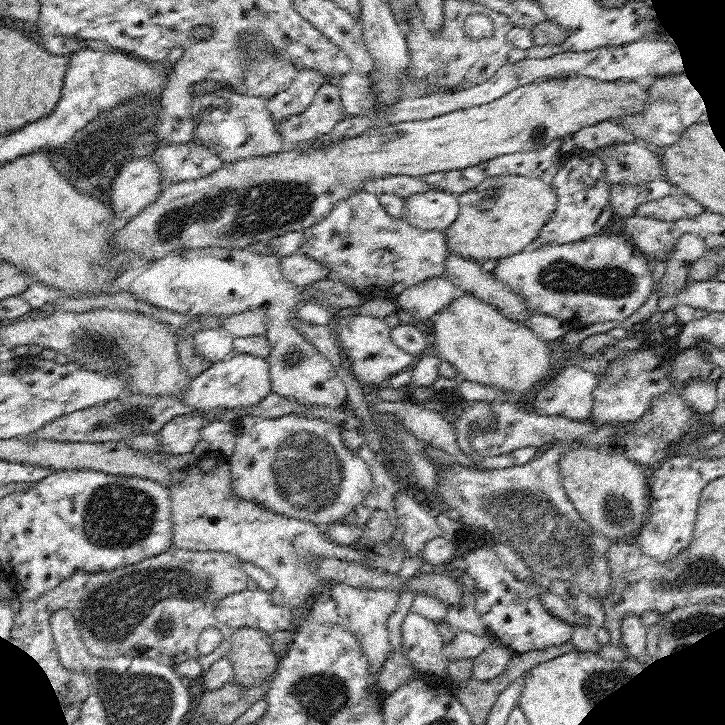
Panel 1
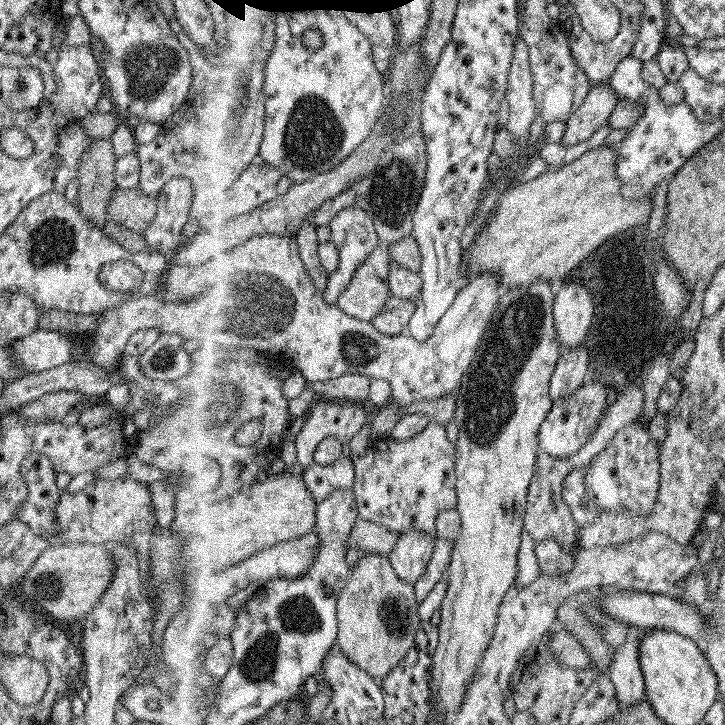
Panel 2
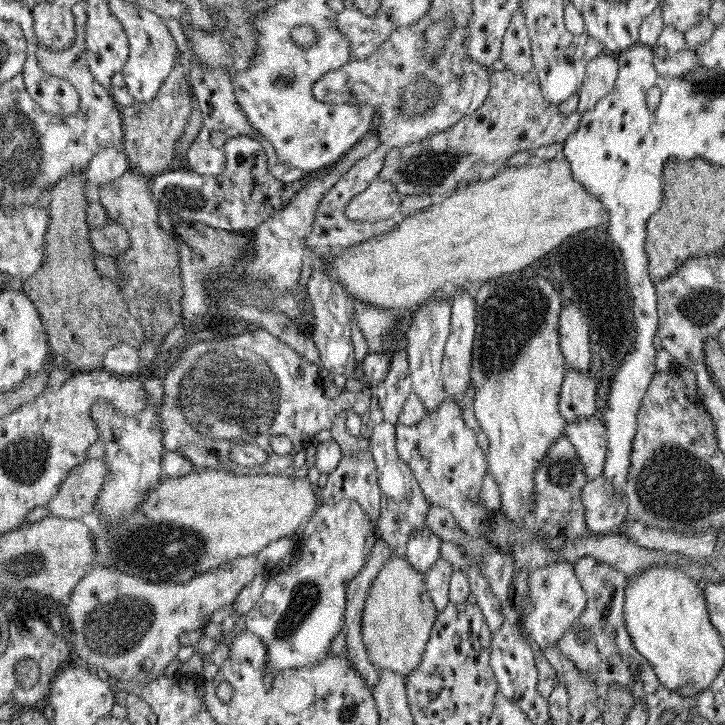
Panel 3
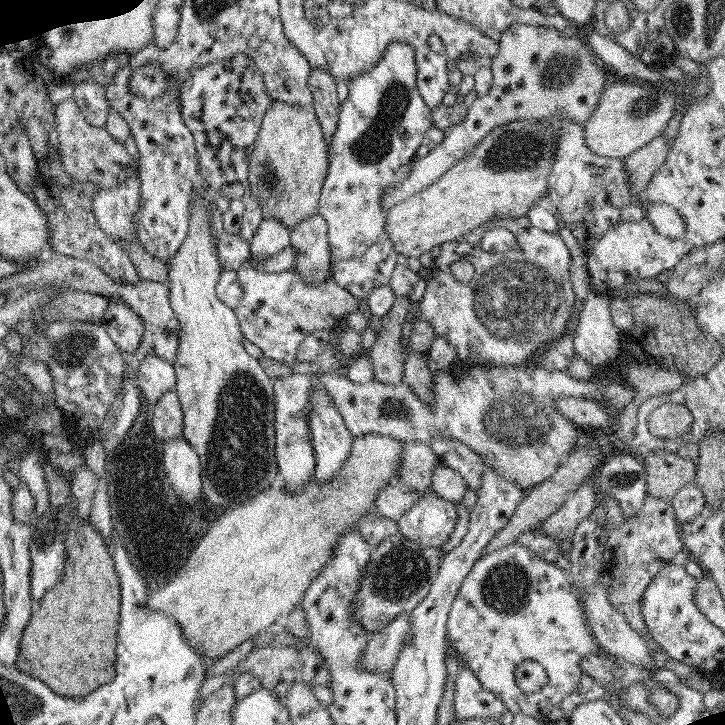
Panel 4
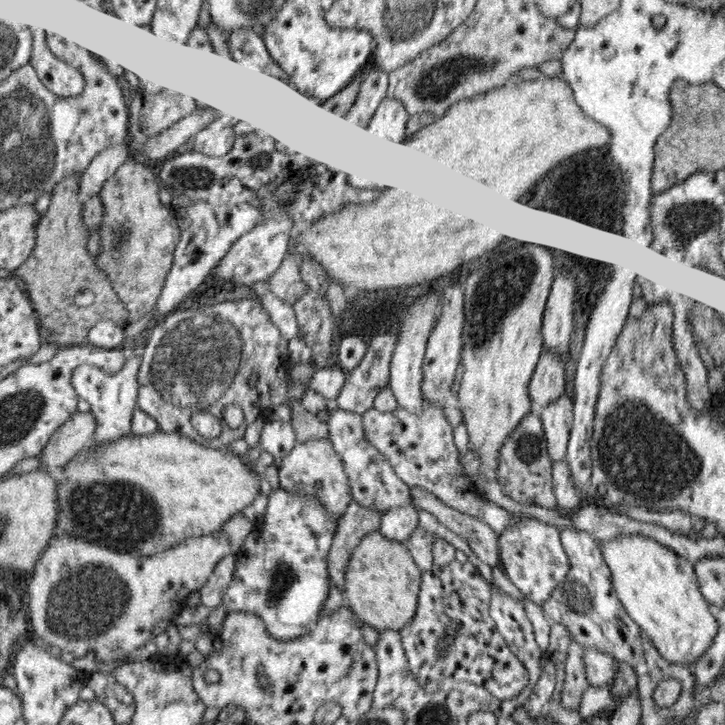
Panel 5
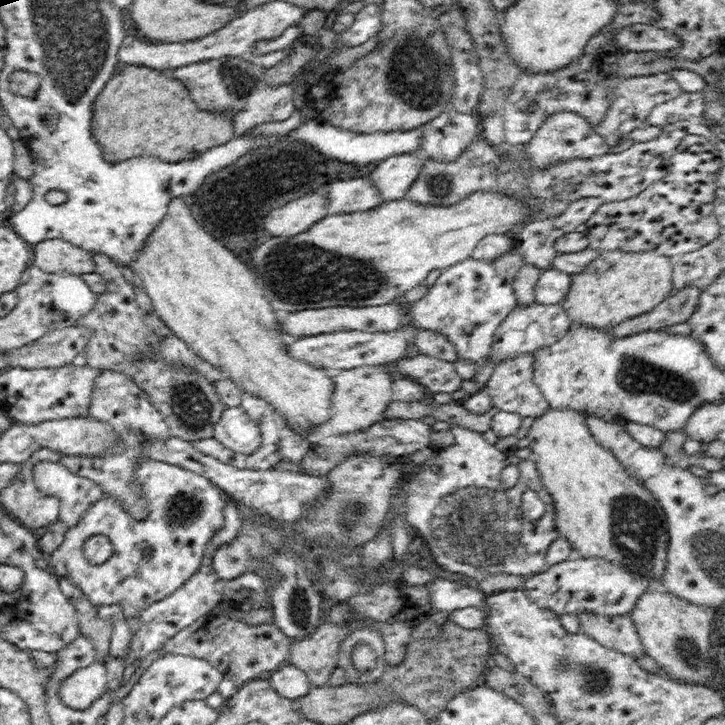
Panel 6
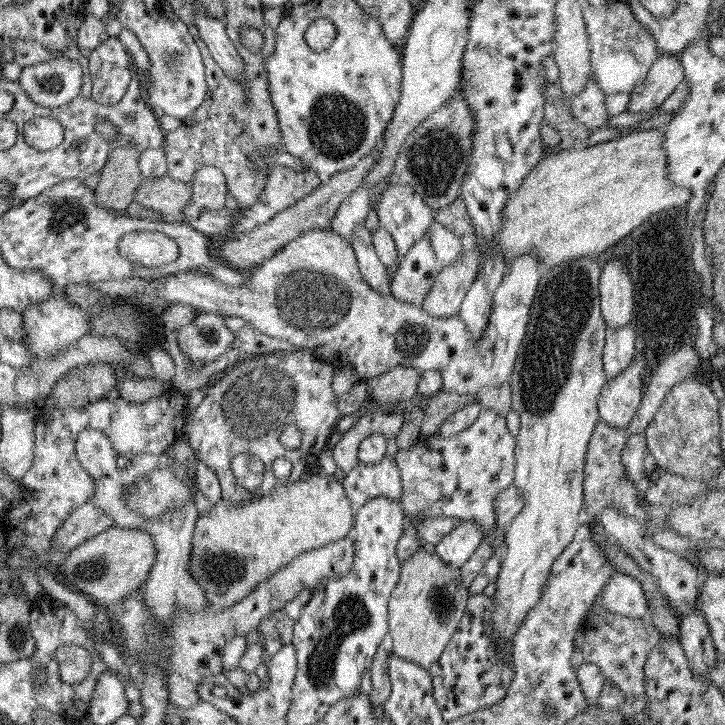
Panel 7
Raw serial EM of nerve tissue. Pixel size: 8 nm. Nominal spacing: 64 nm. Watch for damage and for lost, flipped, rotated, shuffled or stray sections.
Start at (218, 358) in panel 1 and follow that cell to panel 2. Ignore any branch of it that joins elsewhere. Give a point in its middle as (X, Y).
(403, 283)

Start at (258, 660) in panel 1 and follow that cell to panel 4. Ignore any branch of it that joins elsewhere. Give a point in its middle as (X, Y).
(667, 472)

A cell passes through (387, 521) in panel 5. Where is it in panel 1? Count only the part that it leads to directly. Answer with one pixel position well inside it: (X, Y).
(433, 209)

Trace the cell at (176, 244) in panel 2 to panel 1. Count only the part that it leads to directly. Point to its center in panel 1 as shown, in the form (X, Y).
(243, 607)

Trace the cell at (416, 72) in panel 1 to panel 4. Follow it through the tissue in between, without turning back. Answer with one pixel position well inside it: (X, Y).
(91, 156)

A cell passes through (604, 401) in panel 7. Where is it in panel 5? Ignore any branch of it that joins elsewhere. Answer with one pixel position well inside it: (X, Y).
(557, 417)

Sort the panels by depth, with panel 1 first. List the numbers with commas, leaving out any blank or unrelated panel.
1, 2, 7, 4, 6, 3, 5

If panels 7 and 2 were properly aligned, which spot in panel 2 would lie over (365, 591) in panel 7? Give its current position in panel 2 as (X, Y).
(316, 593)

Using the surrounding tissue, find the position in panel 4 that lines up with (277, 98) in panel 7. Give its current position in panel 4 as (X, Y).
(566, 612)

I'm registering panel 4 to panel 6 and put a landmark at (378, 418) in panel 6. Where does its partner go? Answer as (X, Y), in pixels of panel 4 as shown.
(402, 396)

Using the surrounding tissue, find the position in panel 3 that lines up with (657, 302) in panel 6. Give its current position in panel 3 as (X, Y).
(366, 640)

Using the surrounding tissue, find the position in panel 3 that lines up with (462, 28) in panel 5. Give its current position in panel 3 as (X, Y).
(472, 120)

